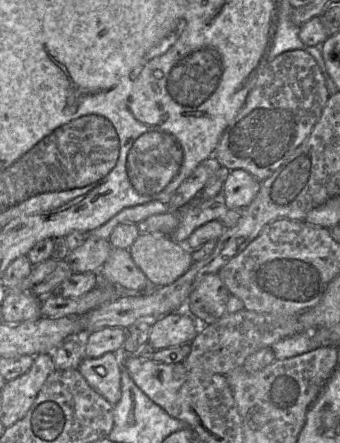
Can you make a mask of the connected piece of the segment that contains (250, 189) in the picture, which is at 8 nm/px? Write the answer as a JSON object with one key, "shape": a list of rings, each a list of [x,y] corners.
{"shape":[[[242,169],[226,172],[223,184],[228,209],[244,209],[256,197],[261,182]]]}

